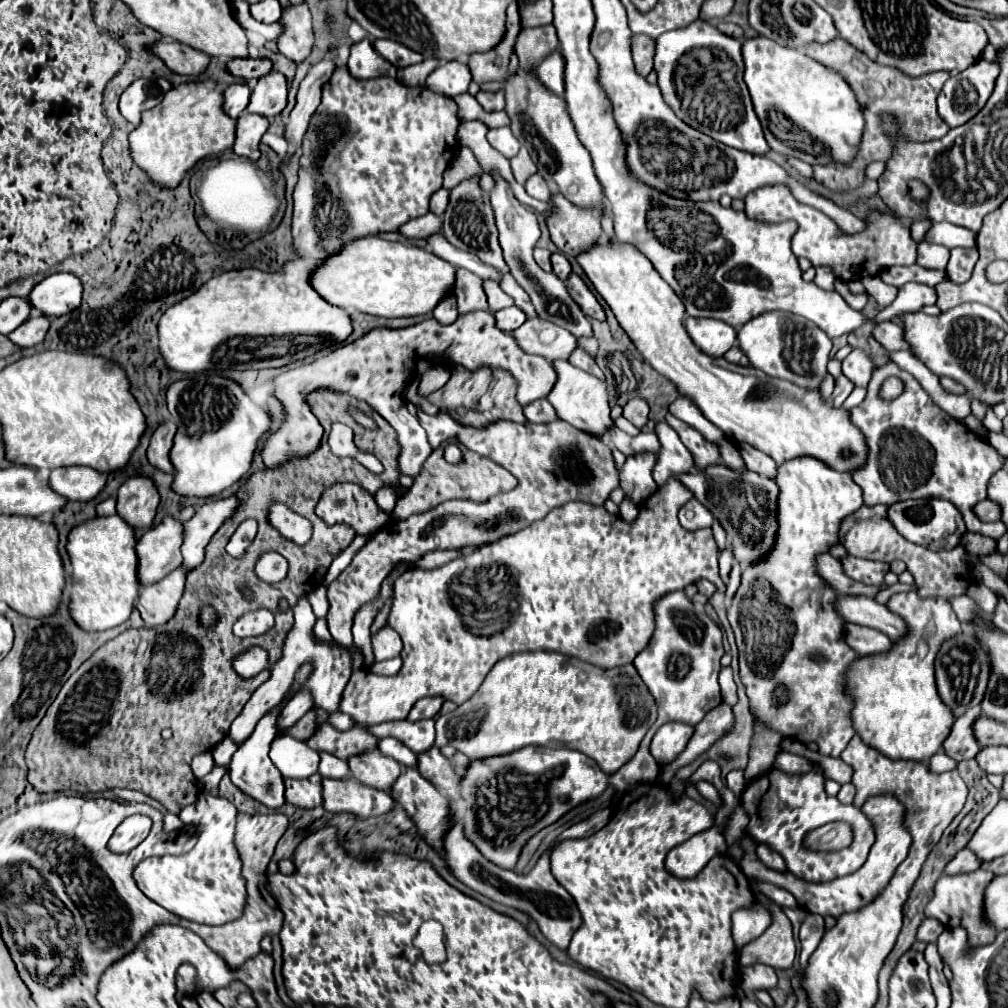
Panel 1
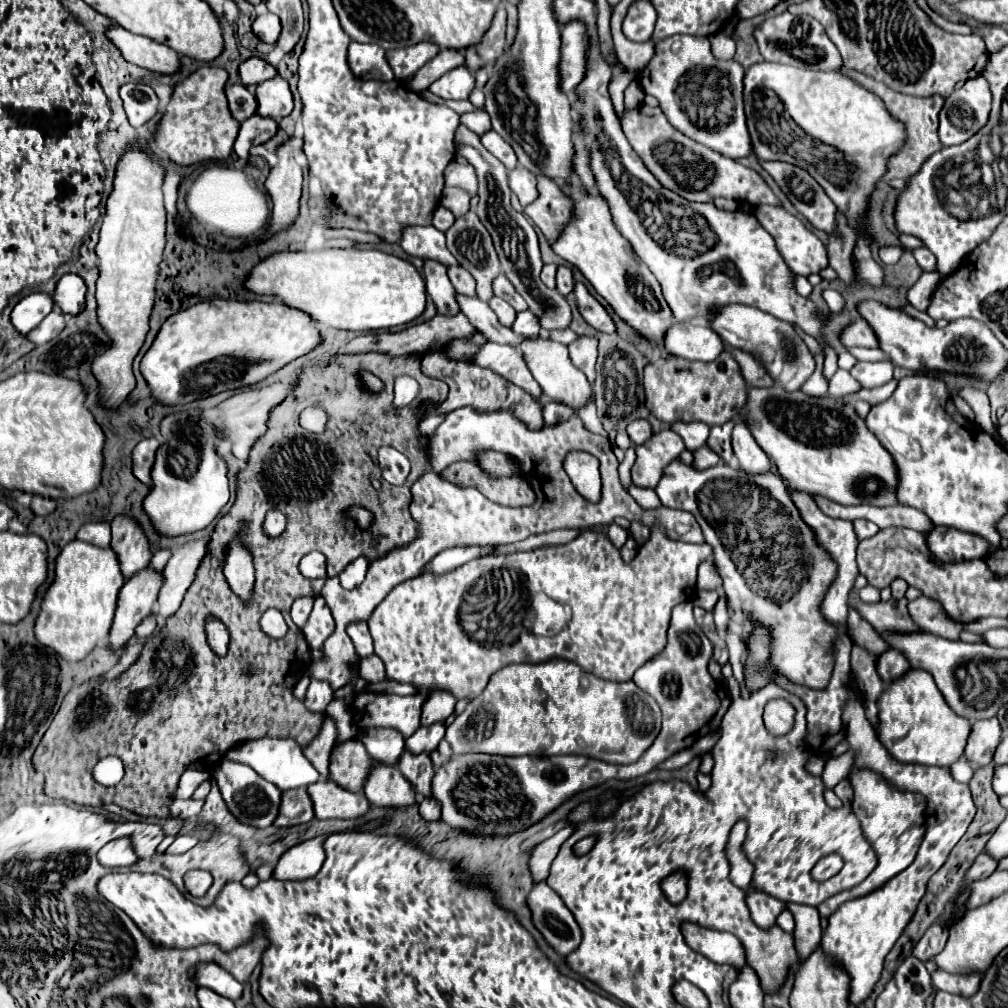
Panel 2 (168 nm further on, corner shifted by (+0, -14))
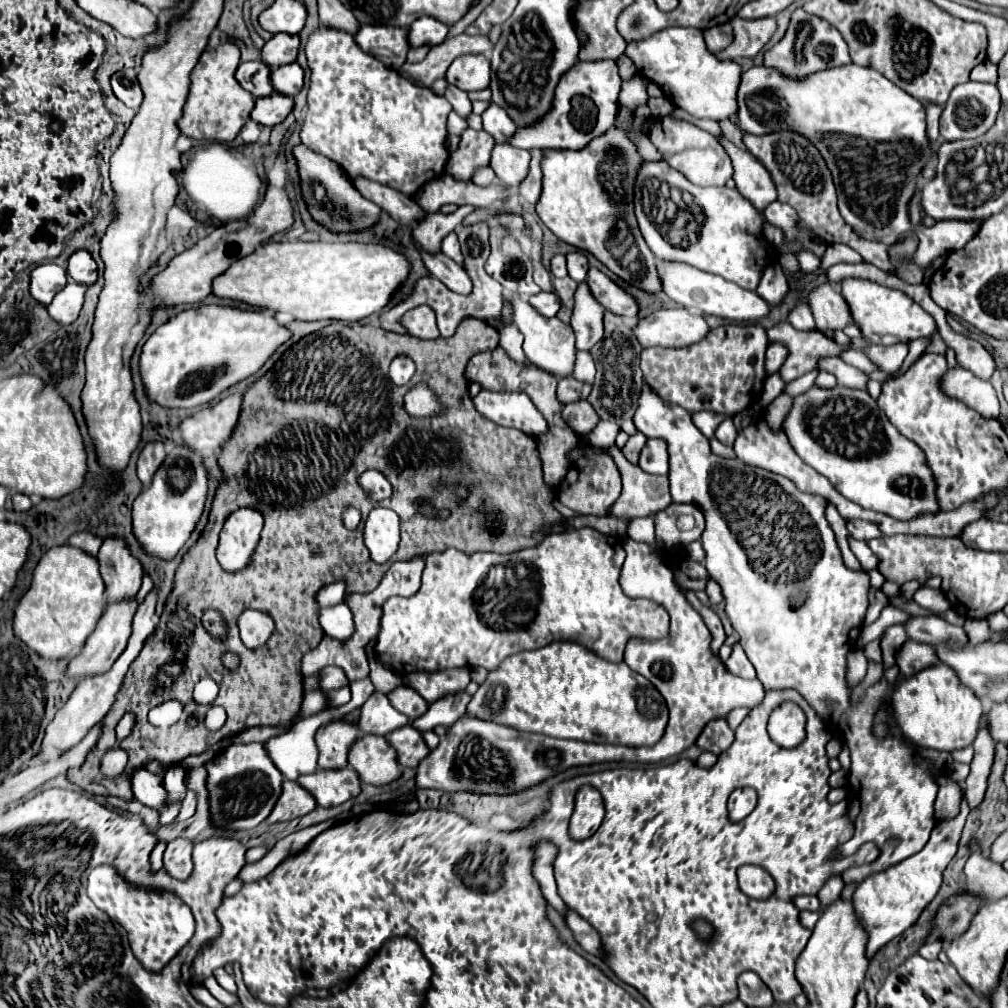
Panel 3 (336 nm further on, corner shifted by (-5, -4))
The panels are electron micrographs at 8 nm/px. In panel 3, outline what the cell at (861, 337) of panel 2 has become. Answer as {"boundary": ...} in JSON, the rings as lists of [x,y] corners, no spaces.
{"boundary":[[[823,284],[815,288],[809,294],[809,306],[819,330],[825,330],[825,328],[843,330],[845,326],[855,324],[849,304],[841,296],[841,292],[831,284]]]}

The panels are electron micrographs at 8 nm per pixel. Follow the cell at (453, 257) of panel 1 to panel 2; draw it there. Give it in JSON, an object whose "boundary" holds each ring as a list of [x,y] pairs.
{"boundary":[[[432,224],[428,226],[404,226],[402,228],[402,238],[400,246],[404,252],[418,256],[418,258],[432,258],[432,260],[442,260],[444,266],[456,264],[454,256],[448,252],[444,234],[436,230]]]}

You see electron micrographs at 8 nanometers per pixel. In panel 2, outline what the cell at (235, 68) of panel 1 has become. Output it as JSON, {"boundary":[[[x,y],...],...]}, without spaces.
{"boundary":[[[248,58],[246,62],[240,64],[240,78],[244,86],[252,86],[252,84],[260,84],[264,80],[270,80],[278,74],[278,70],[268,64],[264,58]]]}

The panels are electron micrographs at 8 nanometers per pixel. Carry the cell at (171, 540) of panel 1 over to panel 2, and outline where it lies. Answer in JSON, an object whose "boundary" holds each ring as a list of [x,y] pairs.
{"boundary":[[[150,568],[138,572],[120,588],[118,606],[108,634],[108,648],[112,652],[120,652],[134,636],[136,626],[152,612],[156,590],[160,590],[160,572]]]}

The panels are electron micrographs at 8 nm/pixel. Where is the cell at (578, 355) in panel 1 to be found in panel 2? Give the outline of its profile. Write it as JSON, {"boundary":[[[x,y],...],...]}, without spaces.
{"boundary":[[[578,336],[570,346],[570,358],[572,362],[576,364],[576,368],[580,368],[590,382],[594,382],[596,378],[596,372],[594,372],[594,364],[596,364],[596,348],[598,348],[598,342],[596,338],[588,338],[588,336]]]}

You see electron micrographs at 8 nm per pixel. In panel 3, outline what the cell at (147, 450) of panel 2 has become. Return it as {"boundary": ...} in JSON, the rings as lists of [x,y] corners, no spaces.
{"boundary":[[[147,442],[137,458],[137,476],[143,482],[143,488],[151,486],[153,474],[157,472],[159,464],[165,458],[165,444],[163,442]]]}

